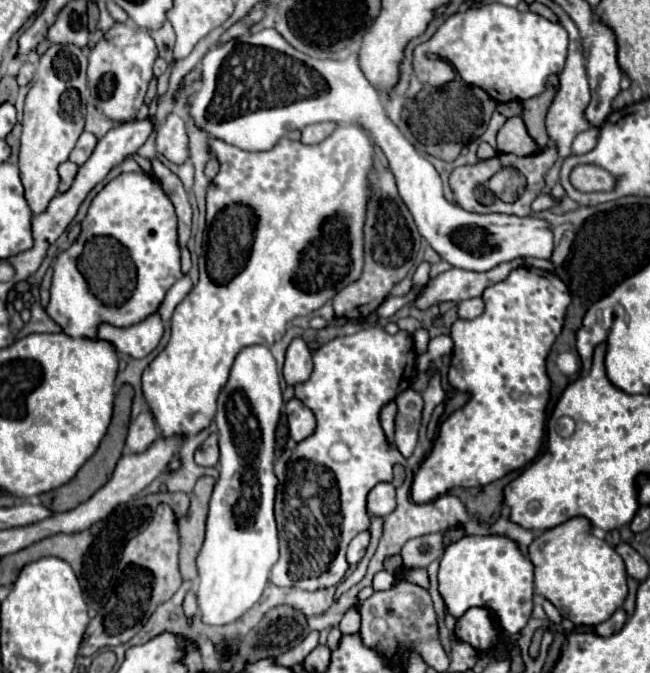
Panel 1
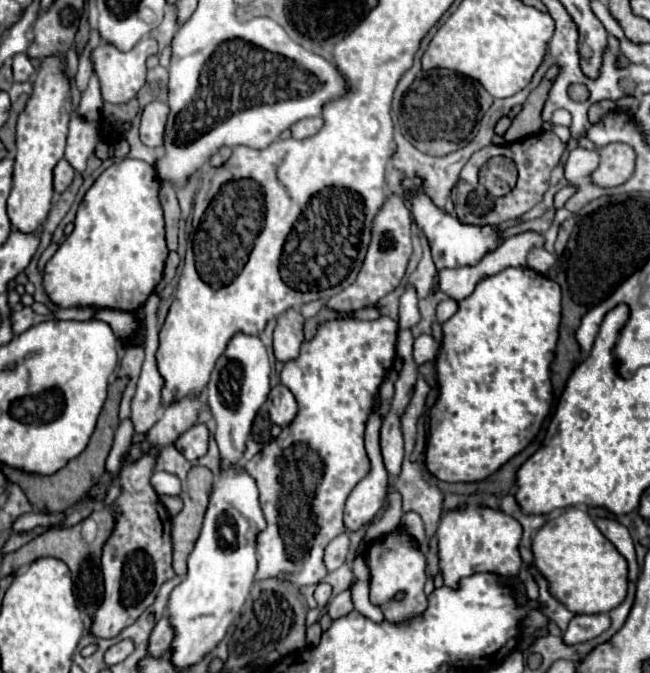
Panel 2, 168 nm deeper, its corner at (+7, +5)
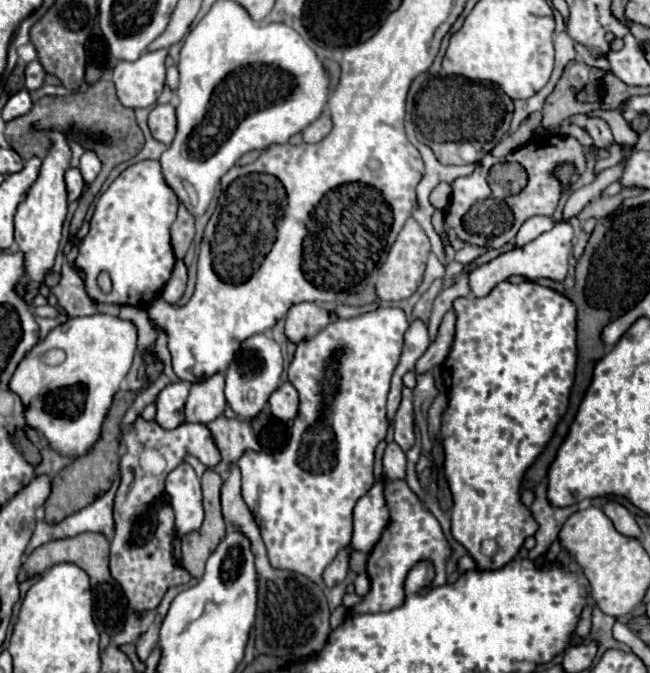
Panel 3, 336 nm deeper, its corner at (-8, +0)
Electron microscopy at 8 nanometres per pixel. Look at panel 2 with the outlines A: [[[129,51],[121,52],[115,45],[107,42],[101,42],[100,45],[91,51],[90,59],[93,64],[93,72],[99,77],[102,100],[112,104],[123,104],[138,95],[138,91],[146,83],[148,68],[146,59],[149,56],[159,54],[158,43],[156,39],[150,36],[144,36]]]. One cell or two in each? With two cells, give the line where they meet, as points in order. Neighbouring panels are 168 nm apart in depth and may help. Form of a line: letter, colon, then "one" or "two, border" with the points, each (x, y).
A: one

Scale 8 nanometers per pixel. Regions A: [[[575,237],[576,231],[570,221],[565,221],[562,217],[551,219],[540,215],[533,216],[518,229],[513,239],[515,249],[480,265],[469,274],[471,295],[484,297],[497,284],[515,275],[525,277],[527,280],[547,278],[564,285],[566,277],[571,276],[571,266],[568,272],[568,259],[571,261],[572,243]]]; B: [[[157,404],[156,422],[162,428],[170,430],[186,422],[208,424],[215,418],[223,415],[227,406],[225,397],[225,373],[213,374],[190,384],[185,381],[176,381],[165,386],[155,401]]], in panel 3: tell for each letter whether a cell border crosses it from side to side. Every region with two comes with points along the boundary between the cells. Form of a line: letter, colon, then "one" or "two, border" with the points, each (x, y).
A: two, border (555, 218), (548, 229), (515, 248)
B: two, border (190, 384), (184, 402), (185, 420)

